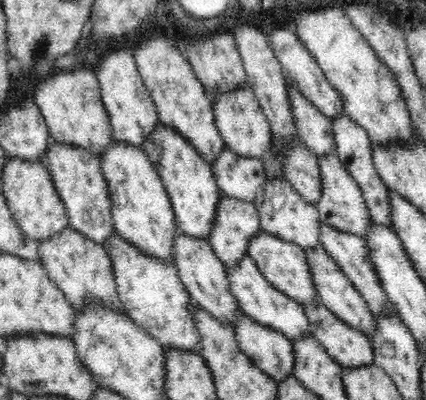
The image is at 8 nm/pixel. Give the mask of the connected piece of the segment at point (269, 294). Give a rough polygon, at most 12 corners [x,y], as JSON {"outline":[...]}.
{"outline":[[249,254],[226,266],[243,314],[291,341],[312,337],[304,306]]}

